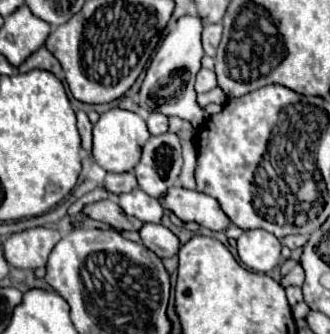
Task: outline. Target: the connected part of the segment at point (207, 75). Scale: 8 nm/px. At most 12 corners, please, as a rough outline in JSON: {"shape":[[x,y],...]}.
{"shape":[[211,69],[197,73],[195,91],[205,93],[217,87],[217,77]]}

